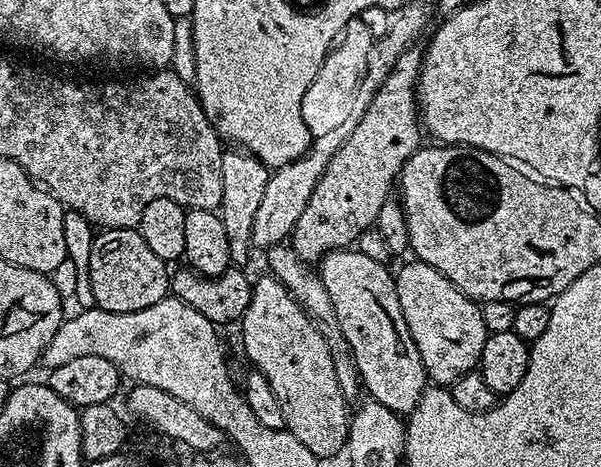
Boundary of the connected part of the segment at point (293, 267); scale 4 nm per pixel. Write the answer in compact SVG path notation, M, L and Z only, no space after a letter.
M285 243L272 245L267 250L267 257L269 257L270 267L273 268L270 269L272 276L289 288L290 295L299 303L299 307L303 307L307 319L311 319L311 323L315 323L315 331L319 331L319 335L323 335L323 343L327 343L327 347L331 351L331 363L335 363L335 379L339 379L339 391L343 391L346 401L356 402L358 400L356 397L362 396L363 393L361 376L357 370L351 347L343 335L343 327L339 327L339 318L335 316L335 307L327 295L327 287L323 287L321 282L320 272L299 259L297 252Z

